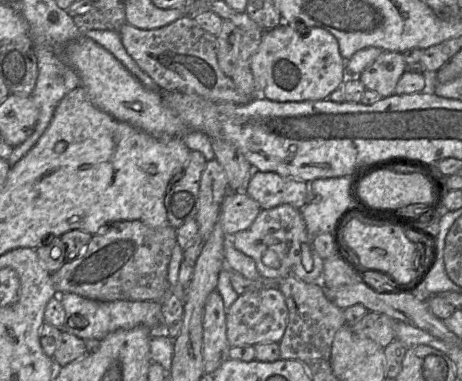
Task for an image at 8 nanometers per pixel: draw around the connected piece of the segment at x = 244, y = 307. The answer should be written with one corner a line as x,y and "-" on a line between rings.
265,285
238,296
226,311
226,336
230,347
254,346
282,339
288,322
288,307
277,286

